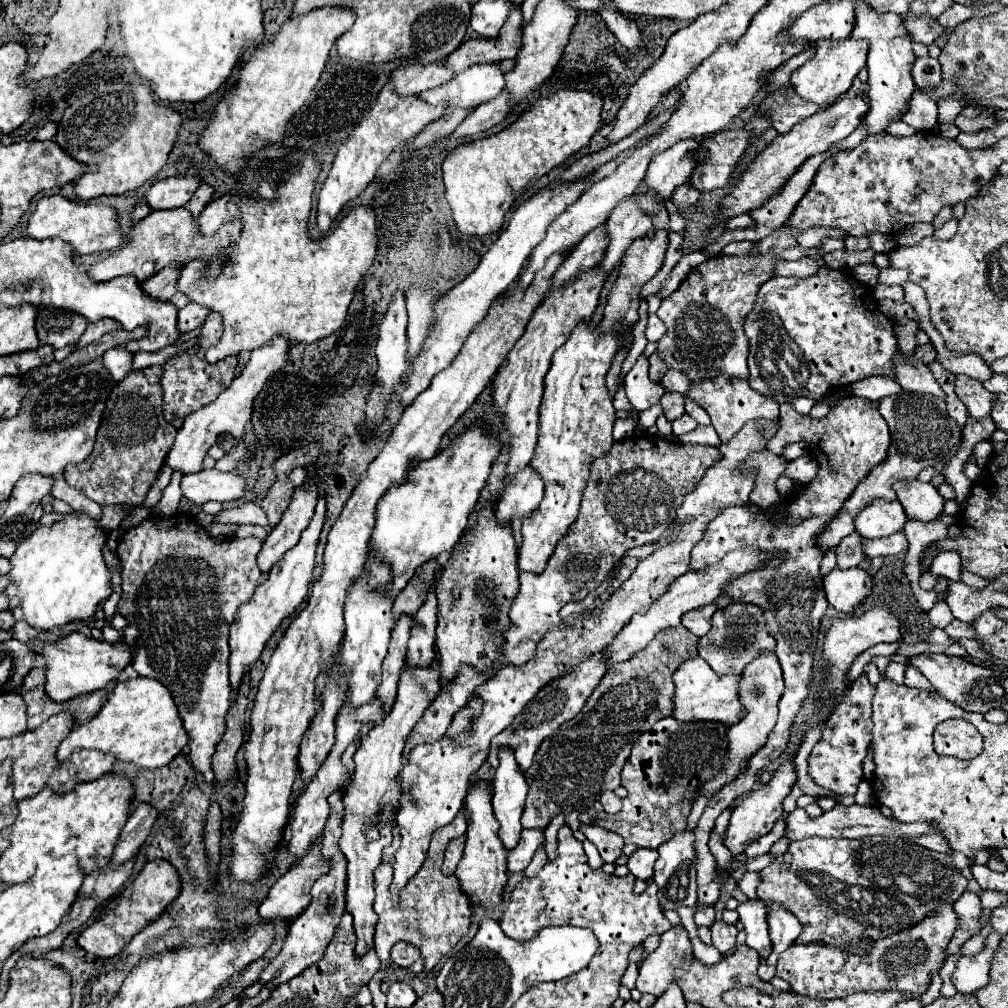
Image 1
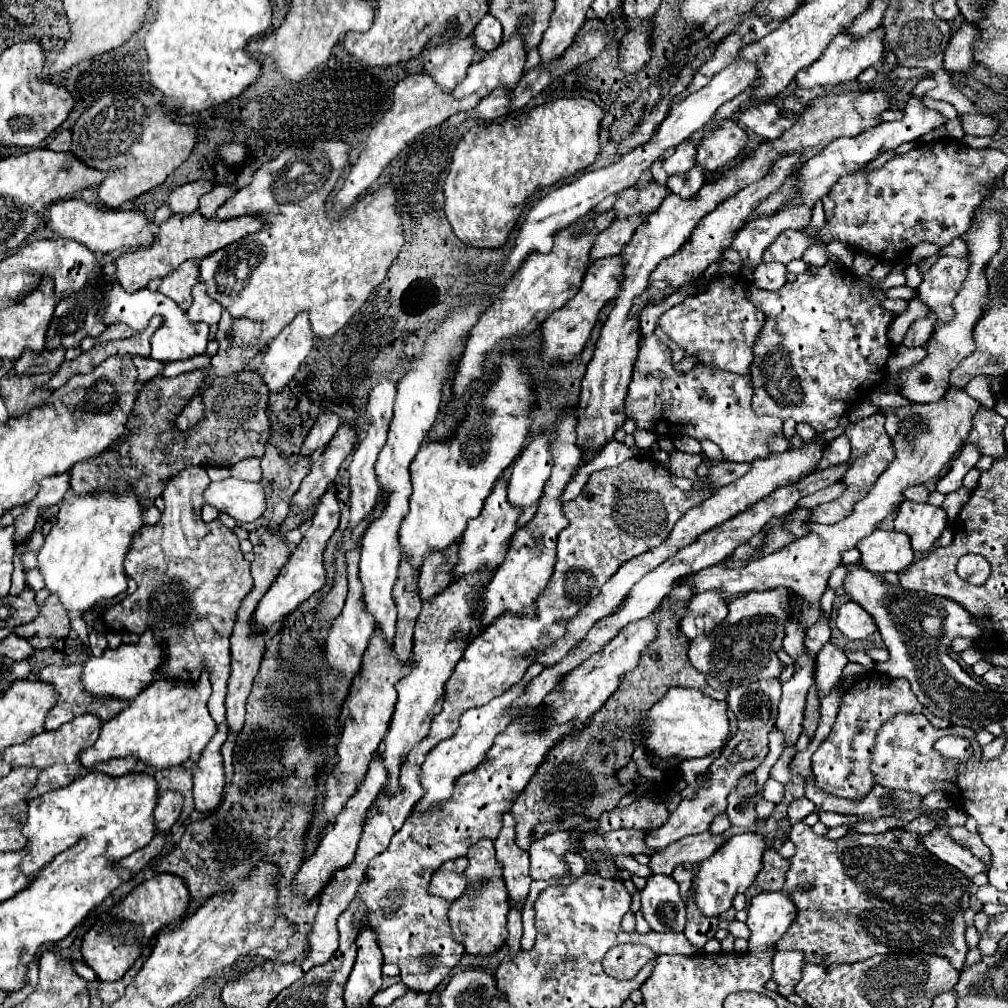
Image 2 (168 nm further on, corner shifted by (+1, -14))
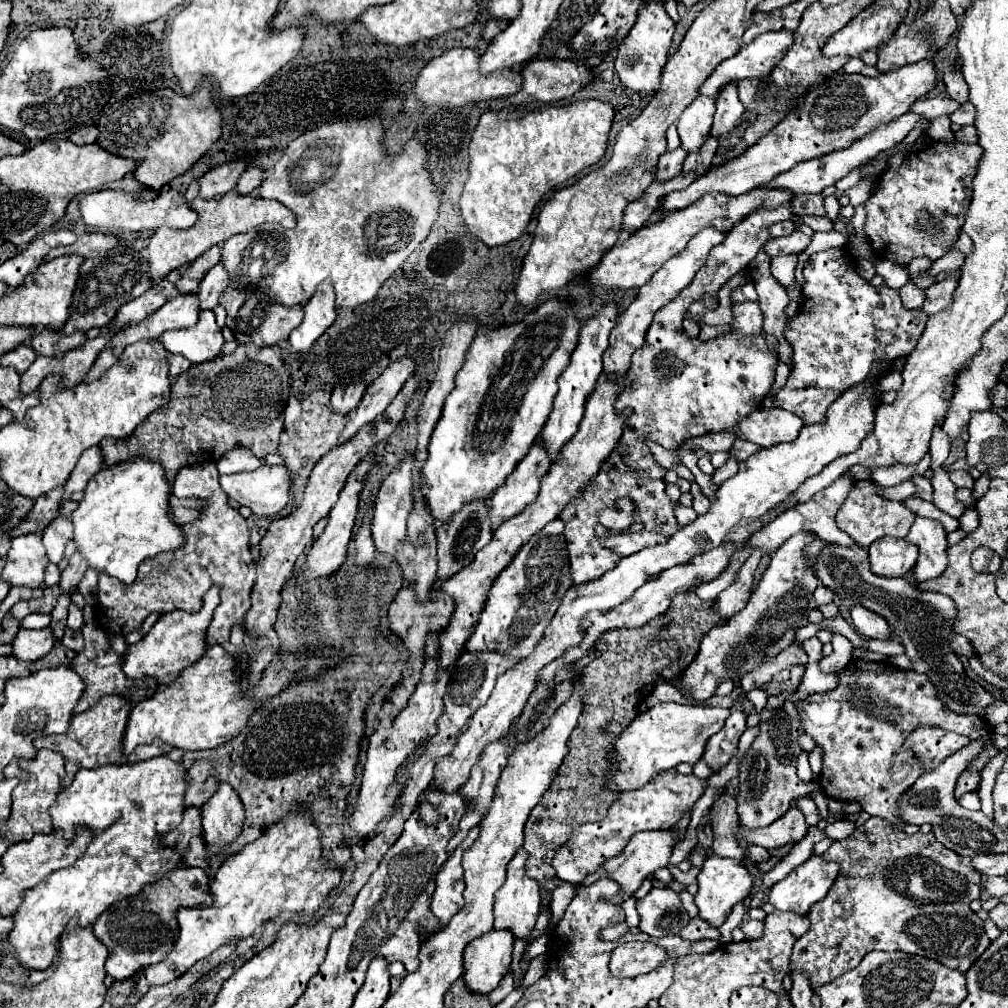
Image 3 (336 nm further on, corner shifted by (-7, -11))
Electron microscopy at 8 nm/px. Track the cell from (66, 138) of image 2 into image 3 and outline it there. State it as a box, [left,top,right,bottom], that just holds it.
[69,125,97,145]

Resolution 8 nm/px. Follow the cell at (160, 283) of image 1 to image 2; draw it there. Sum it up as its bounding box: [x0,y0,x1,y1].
[159,260,199,310]

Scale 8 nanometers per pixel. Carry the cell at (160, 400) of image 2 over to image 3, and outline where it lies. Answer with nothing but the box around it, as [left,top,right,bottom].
[101,347,289,487]

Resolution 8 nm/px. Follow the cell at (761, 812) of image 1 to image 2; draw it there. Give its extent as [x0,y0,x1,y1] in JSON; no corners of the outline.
[693,834,765,916]

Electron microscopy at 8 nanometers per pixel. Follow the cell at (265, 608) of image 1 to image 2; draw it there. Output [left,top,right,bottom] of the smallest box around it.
[253,486,341,632]

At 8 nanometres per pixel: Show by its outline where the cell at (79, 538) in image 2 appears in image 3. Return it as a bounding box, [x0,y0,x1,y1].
[73,457,183,585]

